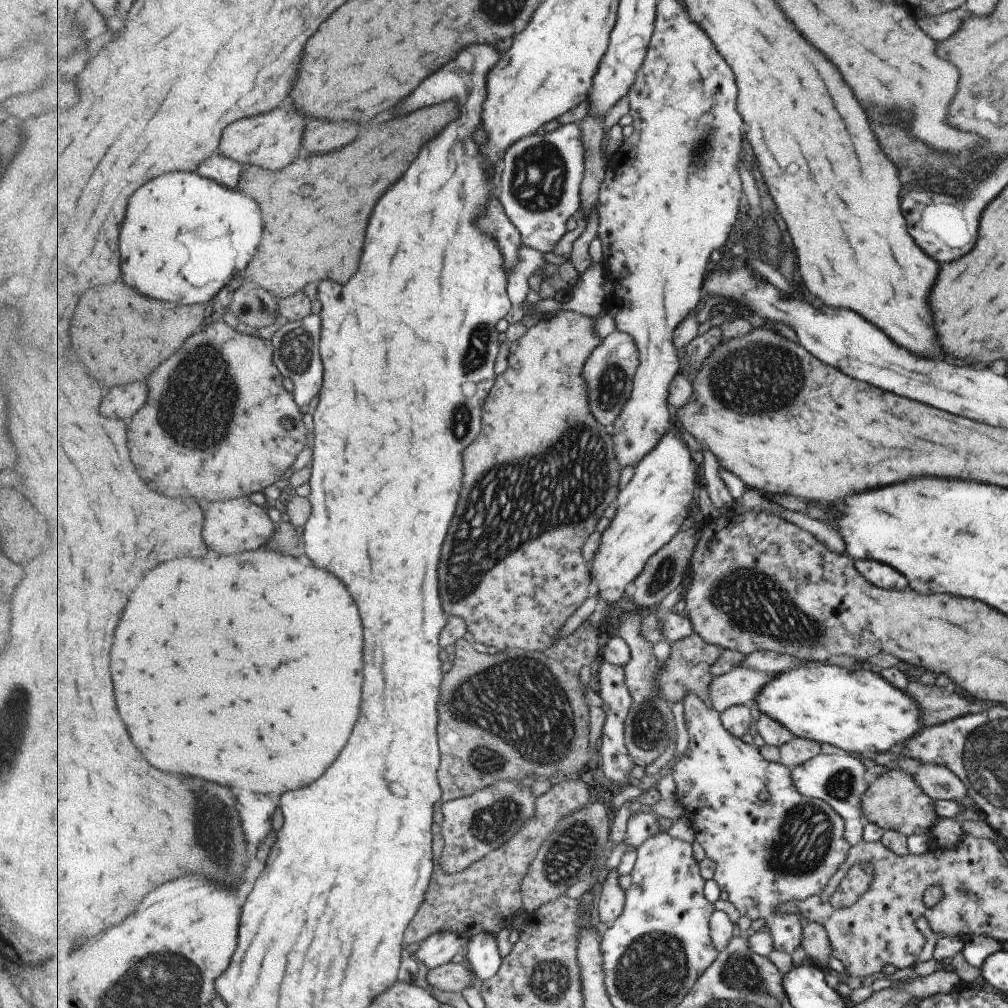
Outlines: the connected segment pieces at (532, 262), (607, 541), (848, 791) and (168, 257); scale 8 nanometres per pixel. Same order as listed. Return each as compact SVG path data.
M522 244L521 262L513 268L507 280L507 296L511 300L511 310L504 319L508 324L524 319L523 304L527 300L531 284L542 278L538 272L545 263L549 263L545 260L545 253Z
M675 423L659 446L636 466L631 480L619 493L615 502L617 514L589 563L600 606L621 600L627 586L643 572L651 557L680 533L693 510L695 492L700 486L697 478L702 478L702 471L701 465L693 460L687 442L681 438L681 430Z
M845 752L831 754L831 756L818 754L817 757L791 770L791 778L794 778L795 786L803 796L825 801L842 816L846 822L845 839L850 843L850 846L857 845L858 842L862 841L861 832L866 824L866 818L863 818L861 800L863 793L868 788L865 780L863 780L863 774L865 774L863 764Z
M171 172L151 180L131 198L121 242L123 274L131 286L151 298L177 304L207 302L217 296L235 274L249 266L257 254L263 228L261 206L239 188L227 188L223 183L203 178L198 172Z

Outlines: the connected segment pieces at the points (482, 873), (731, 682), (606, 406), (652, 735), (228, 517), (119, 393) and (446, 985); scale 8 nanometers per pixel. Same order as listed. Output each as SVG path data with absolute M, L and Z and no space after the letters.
M589 776L565 778L538 798L535 802L534 817L525 822L525 826L507 844L493 850L481 860L473 862L463 872L449 874L443 870L440 864L445 842L443 836L437 834L434 880L431 881L425 904L419 908L415 922L411 922L411 930L407 930L407 946L440 932L454 932L470 941L476 934L487 933L497 936L501 930L509 927L517 913L524 910L523 882L531 872L531 866L534 865L539 850L543 848L547 838L555 832L559 822L563 822L569 814L583 810L593 801L594 791Z
M734 668L714 677L709 690L709 702L722 713L733 705L754 702L761 688L765 688L777 673L755 672L747 668Z
M617 331L601 340L588 361L591 366L587 364L587 372L583 372L583 378L587 378L587 386L591 386L591 408L599 416L597 420L609 430L612 430L615 421L622 416L623 408L631 398L635 374L641 361L642 356L635 339L630 334Z
M625 612L619 618L618 634L623 637L630 646L632 659L625 667L626 683L633 697L633 704L626 720L627 728L627 748L637 765L645 768L653 764L665 750L667 746L674 742L676 744L677 732L675 729L675 716L671 710L671 702L663 698L663 688L659 686L659 662L649 648L649 640L641 634L642 616L635 612Z
M234 498L211 502L207 510L207 526L205 526L205 542L215 548L219 554L237 554L247 550L259 550L270 544L278 526L267 514L267 508L253 504L249 498Z
M147 380L133 382L127 386L117 386L103 400L101 412L111 418L133 418L133 414L145 406L147 398L149 398Z
M450 962L429 970L427 980L432 988L447 992L461 992L469 986L478 983L473 971L463 963Z

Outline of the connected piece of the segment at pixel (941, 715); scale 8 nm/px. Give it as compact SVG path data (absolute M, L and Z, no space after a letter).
M909 682L904 691L917 704L923 727L943 724L967 714L969 710L969 700L965 696L959 696L957 692L949 692L945 688Z

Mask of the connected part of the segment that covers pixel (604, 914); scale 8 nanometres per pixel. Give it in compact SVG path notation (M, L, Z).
M618 869L610 870L598 900L598 918L601 922L614 923L626 907L627 892L619 886L621 874Z

